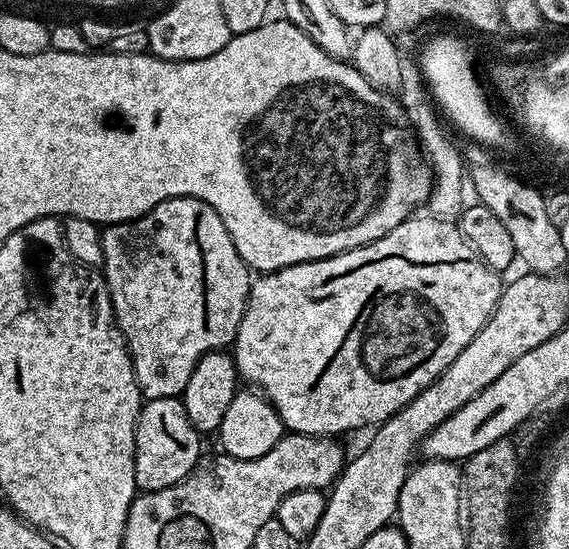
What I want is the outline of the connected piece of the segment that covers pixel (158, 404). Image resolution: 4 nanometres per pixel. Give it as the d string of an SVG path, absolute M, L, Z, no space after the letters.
M181 398L143 402L134 434L134 480L138 491L159 491L187 479L203 454L200 433L186 415Z

